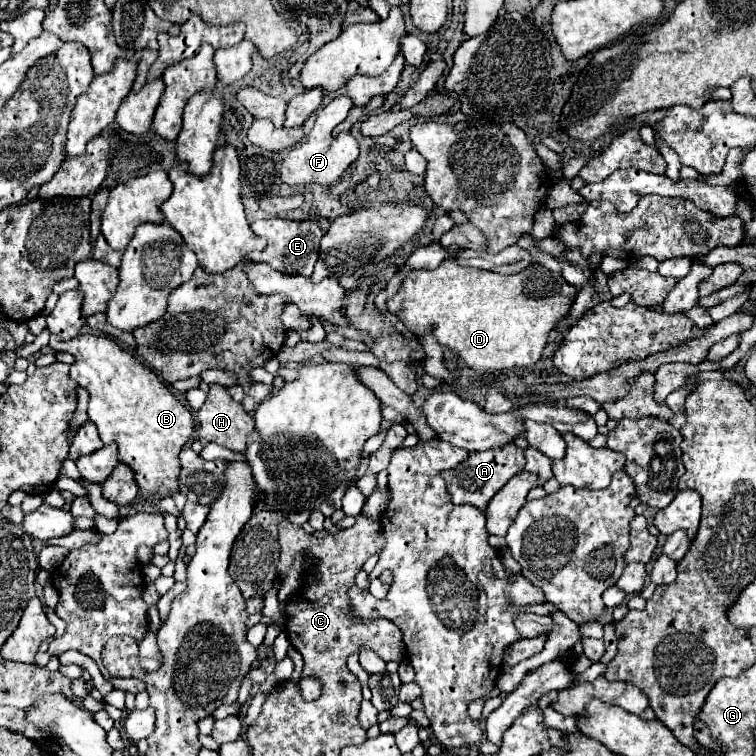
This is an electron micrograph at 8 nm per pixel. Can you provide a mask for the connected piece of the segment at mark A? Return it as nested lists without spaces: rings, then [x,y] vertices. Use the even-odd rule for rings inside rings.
[[[514,443],[506,447],[494,447],[488,451],[472,451],[456,469],[444,473],[444,481],[448,481],[448,493],[454,505],[474,505],[484,509],[488,501],[502,489],[516,473],[524,469],[524,451],[518,449]]]

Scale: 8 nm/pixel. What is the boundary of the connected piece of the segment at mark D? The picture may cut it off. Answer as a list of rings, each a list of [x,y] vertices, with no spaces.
[[[448,257],[432,271],[410,273],[386,305],[414,335],[434,333],[442,347],[454,349],[460,361],[482,373],[534,365],[542,357],[550,331],[568,315],[576,295],[576,287],[568,285],[560,273],[538,263],[518,275],[500,275],[462,267]]]

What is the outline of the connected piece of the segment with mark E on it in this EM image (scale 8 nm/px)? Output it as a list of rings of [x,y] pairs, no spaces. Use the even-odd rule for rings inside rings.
[[[270,217],[254,221],[252,231],[268,239],[268,247],[262,253],[254,253],[252,261],[268,263],[272,269],[288,275],[304,275],[304,277],[312,275],[314,263],[318,259],[318,243],[324,235],[324,231],[314,221],[286,221],[280,217]]]

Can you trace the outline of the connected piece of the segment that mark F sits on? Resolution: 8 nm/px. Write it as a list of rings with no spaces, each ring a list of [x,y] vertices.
[[[340,93],[318,113],[318,119],[316,119],[314,129],[310,131],[310,137],[302,145],[292,147],[288,151],[288,155],[284,157],[282,169],[280,169],[282,183],[286,183],[286,185],[308,185],[308,183],[330,185],[358,159],[358,143],[354,137],[350,137],[346,133],[332,137],[334,127],[346,119],[346,113],[350,111],[350,107],[352,107],[350,97]]]

